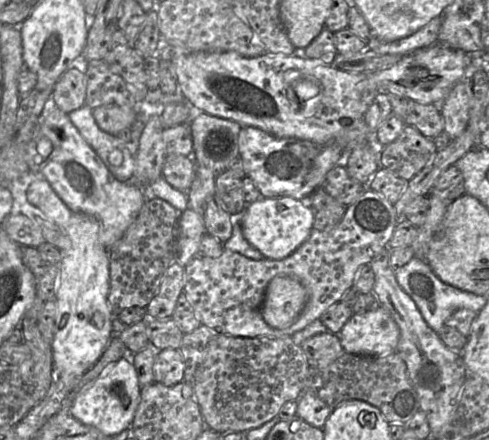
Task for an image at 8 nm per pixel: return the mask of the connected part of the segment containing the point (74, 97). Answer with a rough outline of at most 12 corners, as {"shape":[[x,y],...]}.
{"shape":[[84,60],[69,67],[53,88],[64,113],[85,105]]}

